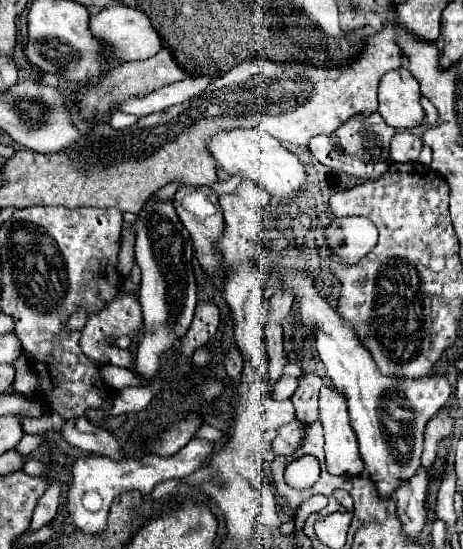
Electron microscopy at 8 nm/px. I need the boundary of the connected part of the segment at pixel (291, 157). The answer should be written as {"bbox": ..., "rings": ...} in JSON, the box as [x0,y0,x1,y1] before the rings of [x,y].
{"bbox":[209,128,307,202],"rings":[[[261,128],[219,132],[209,140],[209,152],[215,156],[217,164],[227,174],[241,176],[241,178],[247,178],[247,180],[261,184],[267,190],[267,194],[271,198],[277,198],[279,202],[295,200],[301,194],[301,190],[305,188],[307,172],[305,172],[303,164],[299,162],[297,154],[283,148],[279,144],[279,140],[275,140],[267,132],[263,132]]]}

